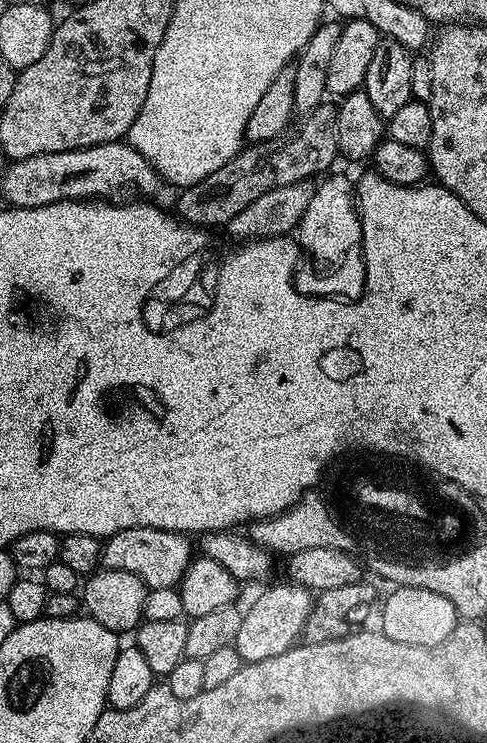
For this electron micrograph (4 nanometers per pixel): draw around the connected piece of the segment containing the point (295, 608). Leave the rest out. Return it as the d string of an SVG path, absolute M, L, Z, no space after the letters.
M291 582L283 583L266 589L248 609L246 607L243 609L234 645L243 663L253 664L254 662L262 662L262 658L274 658L274 654L286 654L286 650L295 648L304 635L304 627L312 613L313 593L309 592L307 588Z

